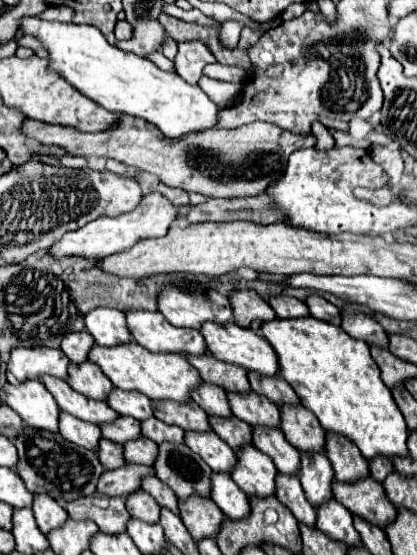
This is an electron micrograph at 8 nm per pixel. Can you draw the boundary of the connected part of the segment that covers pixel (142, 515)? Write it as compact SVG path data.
M134 492L134 496L126 498L126 508L132 518L144 520L146 524L156 524L160 520L160 506L148 492Z

